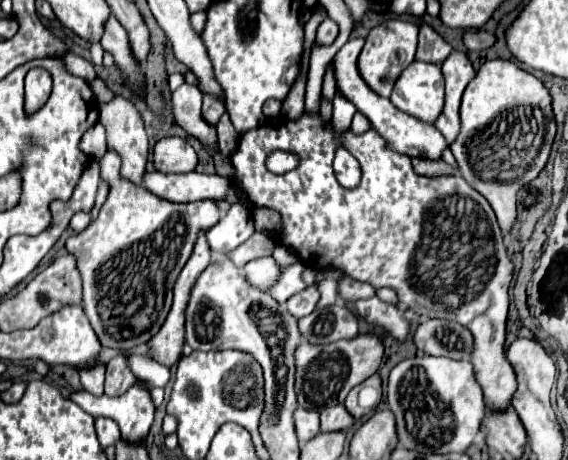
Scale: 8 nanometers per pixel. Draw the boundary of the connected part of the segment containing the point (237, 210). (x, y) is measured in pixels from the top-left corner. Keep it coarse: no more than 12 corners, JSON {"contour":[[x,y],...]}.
{"contour":[[242,205],[206,233],[214,253],[226,255],[254,233]]}

